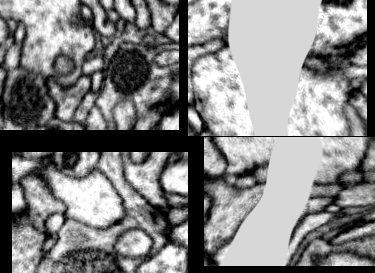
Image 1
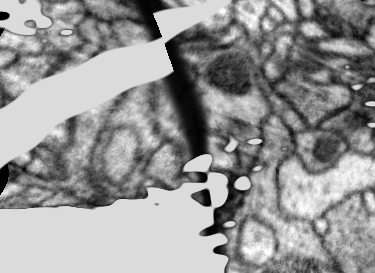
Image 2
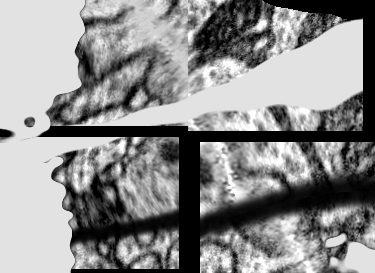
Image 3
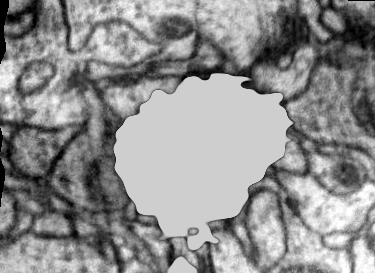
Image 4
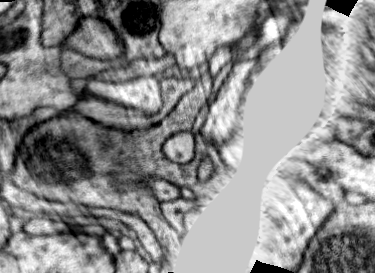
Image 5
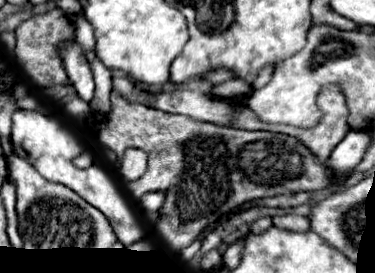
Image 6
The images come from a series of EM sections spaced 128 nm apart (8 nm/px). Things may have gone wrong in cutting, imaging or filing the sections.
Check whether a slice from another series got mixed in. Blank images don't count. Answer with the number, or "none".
3

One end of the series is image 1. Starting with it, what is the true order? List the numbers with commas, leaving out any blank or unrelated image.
1, 2, 4, 5, 6

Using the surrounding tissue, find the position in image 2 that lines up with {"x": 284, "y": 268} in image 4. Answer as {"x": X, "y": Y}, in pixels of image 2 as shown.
{"x": 278, "y": 261}

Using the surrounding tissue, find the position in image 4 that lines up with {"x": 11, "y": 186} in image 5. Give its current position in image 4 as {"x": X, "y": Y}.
{"x": 45, "y": 183}

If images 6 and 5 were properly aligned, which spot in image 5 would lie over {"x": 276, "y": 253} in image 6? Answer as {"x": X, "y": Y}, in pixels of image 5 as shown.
{"x": 70, "y": 253}

